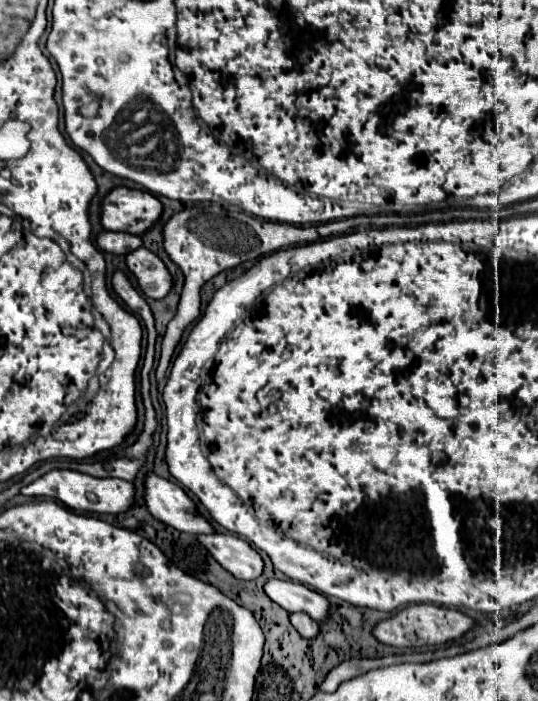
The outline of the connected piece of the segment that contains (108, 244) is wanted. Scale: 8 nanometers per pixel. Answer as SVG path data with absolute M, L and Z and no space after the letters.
M103 230L97 236L97 246L103 252L111 252L111 254L127 254L135 248L141 246L141 238L127 234L127 232L107 232Z

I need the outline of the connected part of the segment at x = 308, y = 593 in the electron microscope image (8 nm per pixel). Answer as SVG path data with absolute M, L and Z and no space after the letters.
M271 578L265 582L263 590L273 602L283 606L287 612L309 612L309 616L317 622L321 622L329 612L327 598L307 588L305 584Z

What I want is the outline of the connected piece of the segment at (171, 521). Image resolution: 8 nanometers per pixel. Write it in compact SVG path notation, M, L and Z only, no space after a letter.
M147 472L143 486L147 510L157 520L189 534L213 532L213 526L205 518L199 518L193 500L175 482Z

